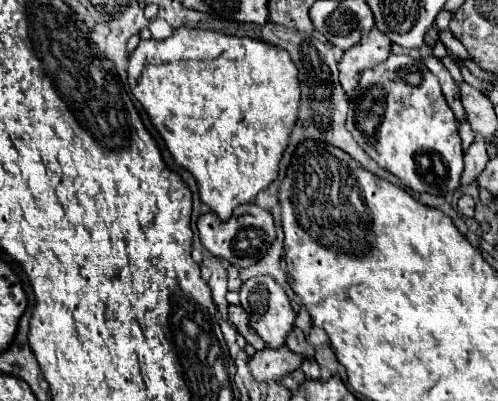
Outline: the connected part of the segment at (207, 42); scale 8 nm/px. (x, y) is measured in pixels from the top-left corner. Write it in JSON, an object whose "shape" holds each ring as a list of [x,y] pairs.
{"shape":[[[180,27],[176,29],[168,39],[164,41],[140,41],[138,47],[132,51],[130,55],[130,67],[128,67],[128,83],[130,89],[134,93],[134,97],[142,103],[142,107],[146,109],[146,113],[150,115],[154,127],[158,129],[158,133],[162,135],[168,151],[172,153],[174,161],[178,165],[182,165],[184,169],[188,169],[194,179],[198,181],[198,189],[200,189],[200,199],[202,203],[206,203],[220,219],[232,217],[232,211],[242,205],[242,203],[252,203],[256,199],[256,195],[266,189],[276,177],[278,177],[278,167],[280,167],[280,159],[288,147],[288,139],[290,133],[298,121],[298,107],[300,107],[300,81],[298,81],[298,69],[290,57],[290,53],[286,49],[274,47],[262,39],[252,39],[252,37],[236,37],[236,35],[224,35],[218,31],[210,31],[210,29],[188,29],[188,27]]]}

